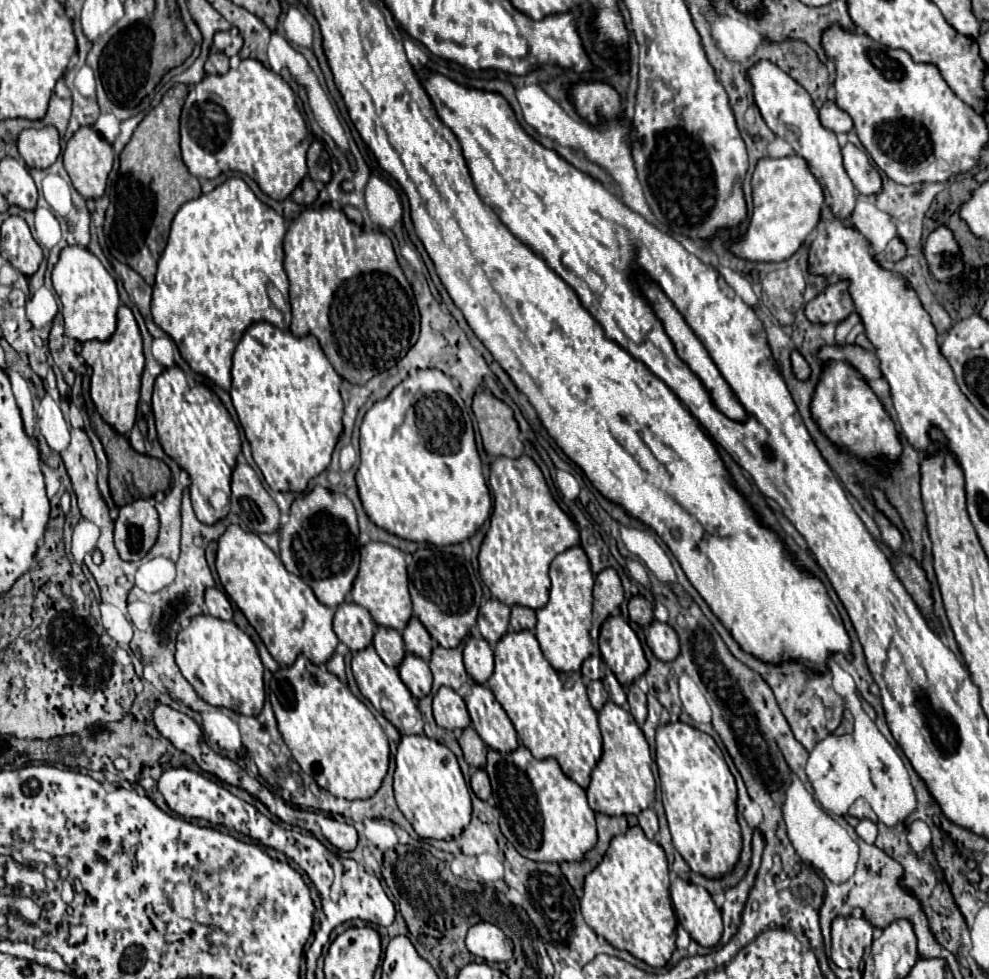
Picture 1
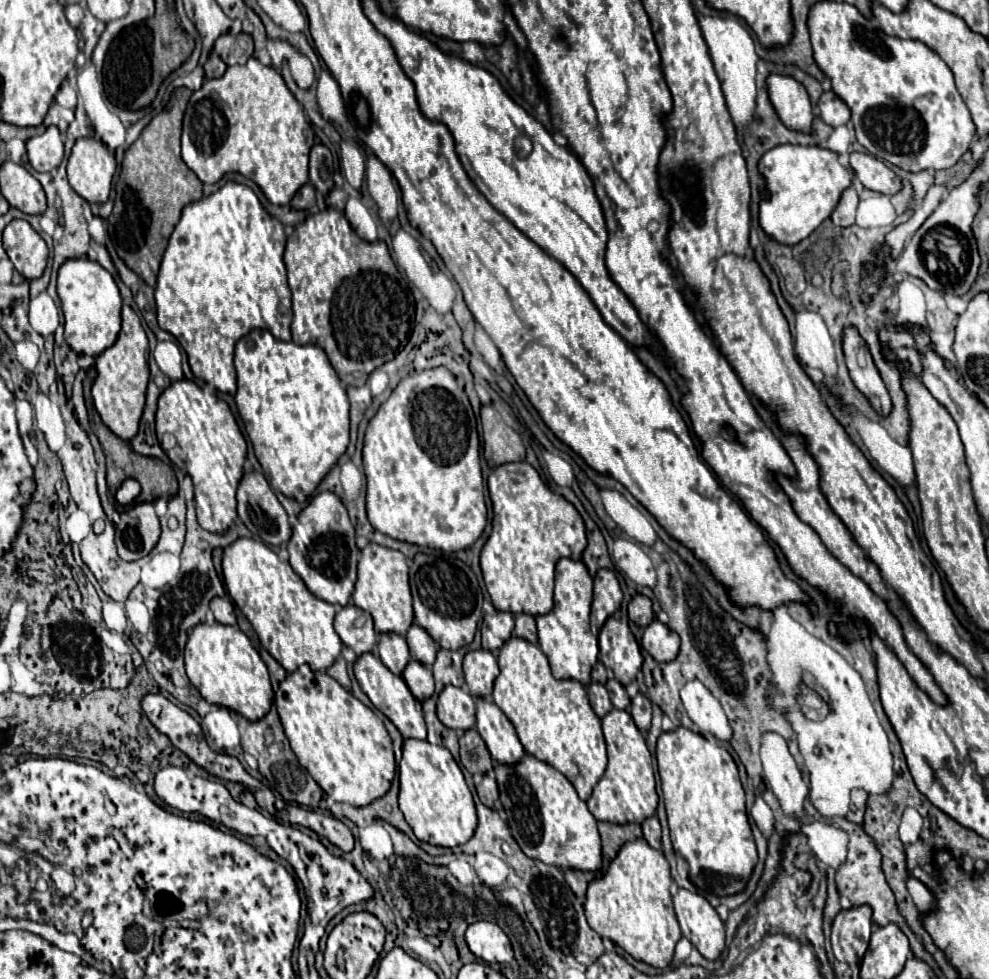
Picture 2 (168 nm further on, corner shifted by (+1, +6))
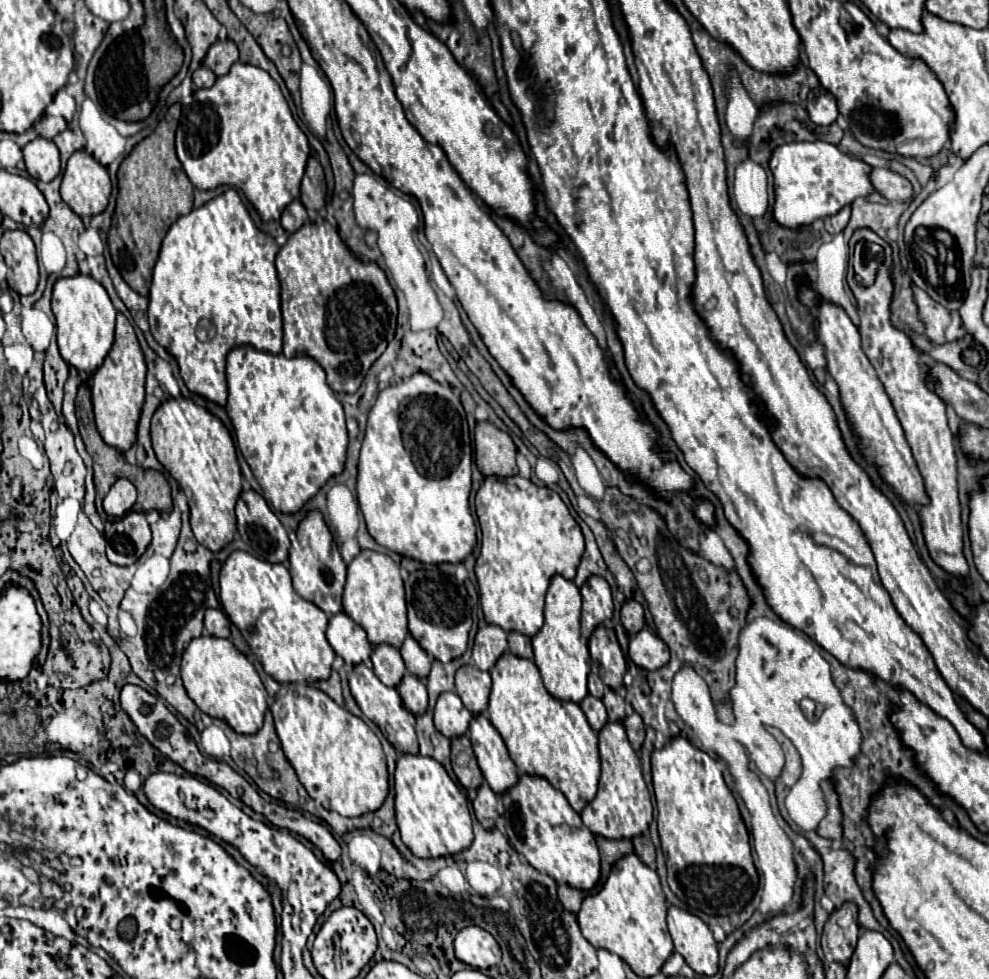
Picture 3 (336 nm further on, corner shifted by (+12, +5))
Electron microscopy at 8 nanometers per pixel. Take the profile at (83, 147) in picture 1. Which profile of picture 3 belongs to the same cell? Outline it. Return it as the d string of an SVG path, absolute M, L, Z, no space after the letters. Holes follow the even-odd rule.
M76 151L66 165L60 193L78 217L94 217L108 207L112 183L106 167L86 151Z

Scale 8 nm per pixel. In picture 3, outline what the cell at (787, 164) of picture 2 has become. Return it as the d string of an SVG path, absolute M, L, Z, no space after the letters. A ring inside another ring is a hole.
M826 141L780 145L772 153L770 169L774 173L776 187L774 219L790 229L810 225L822 217L830 217L844 205L850 205L854 199L868 197L876 191L870 181L872 167Z

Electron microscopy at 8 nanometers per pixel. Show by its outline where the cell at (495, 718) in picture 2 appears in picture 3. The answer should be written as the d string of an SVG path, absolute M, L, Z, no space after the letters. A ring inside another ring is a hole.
M476 715L472 719L470 741L486 783L496 795L504 795L510 787L516 785L518 771L500 733L494 729L486 715Z

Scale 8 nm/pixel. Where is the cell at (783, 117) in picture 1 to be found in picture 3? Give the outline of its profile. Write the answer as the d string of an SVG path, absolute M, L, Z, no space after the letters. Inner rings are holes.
M846 205L840 213L836 213L836 215L832 215L832 217L828 217L828 219L826 219L826 223L828 223L828 227L830 227L830 229L826 229L826 231L828 231L828 233L832 233L832 235L842 233L842 231L844 231L844 227L848 225L848 219L850 219L850 207Z

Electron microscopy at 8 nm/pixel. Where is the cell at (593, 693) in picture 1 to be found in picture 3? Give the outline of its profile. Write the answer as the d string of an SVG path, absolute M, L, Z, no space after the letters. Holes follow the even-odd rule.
M588 695L588 697L580 703L580 707L582 707L582 711L584 711L584 715L586 715L590 727L592 727L596 733L598 733L598 731L608 723L606 707L604 707L604 703L602 703L600 699Z

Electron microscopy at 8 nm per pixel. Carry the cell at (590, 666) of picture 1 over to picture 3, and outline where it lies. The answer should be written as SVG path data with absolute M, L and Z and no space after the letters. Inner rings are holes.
M590 673L588 677L588 691L590 691L590 695L602 699L602 695L604 695L604 683L602 683L602 679L600 679L598 674Z

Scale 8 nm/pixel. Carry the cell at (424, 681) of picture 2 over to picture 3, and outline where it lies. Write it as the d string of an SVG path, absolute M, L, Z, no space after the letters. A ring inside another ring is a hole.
M406 673L406 677L400 681L400 685L396 687L404 707L412 713L412 715L424 715L428 709L428 695L426 695L426 683L410 673Z

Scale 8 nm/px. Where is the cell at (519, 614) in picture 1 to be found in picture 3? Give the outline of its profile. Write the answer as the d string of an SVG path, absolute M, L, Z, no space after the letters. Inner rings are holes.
M510 633L508 635L508 647L510 647L510 653L516 655L516 657L522 657L522 659L532 659L534 657L530 639L520 635L520 633Z

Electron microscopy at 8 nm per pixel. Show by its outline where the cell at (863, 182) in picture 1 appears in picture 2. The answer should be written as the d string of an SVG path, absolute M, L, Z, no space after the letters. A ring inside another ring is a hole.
M851 152L849 162L851 162L851 168L855 170L857 180L863 184L863 188L875 190L881 194L897 194L901 190L901 182L893 174L893 170L887 168L875 156L863 154L863 152Z

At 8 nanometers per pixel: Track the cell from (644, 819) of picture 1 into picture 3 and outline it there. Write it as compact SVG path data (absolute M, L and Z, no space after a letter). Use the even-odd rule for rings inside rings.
M644 833L644 835L640 835L640 837L634 837L632 843L634 843L634 851L636 851L638 859L640 859L644 865L654 865L654 861L656 861L656 851L654 851L654 845L652 845L652 841L650 841L650 835Z

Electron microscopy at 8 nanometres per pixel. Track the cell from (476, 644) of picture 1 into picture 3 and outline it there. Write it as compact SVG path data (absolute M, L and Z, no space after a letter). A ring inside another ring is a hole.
M464 665L456 673L456 693L472 715L484 713L490 697L490 673L484 673L474 665Z

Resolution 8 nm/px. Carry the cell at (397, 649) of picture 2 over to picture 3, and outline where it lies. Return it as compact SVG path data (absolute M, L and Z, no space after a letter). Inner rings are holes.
M378 645L372 653L372 663L374 663L374 673L386 687L396 687L406 675L402 655L392 645Z

